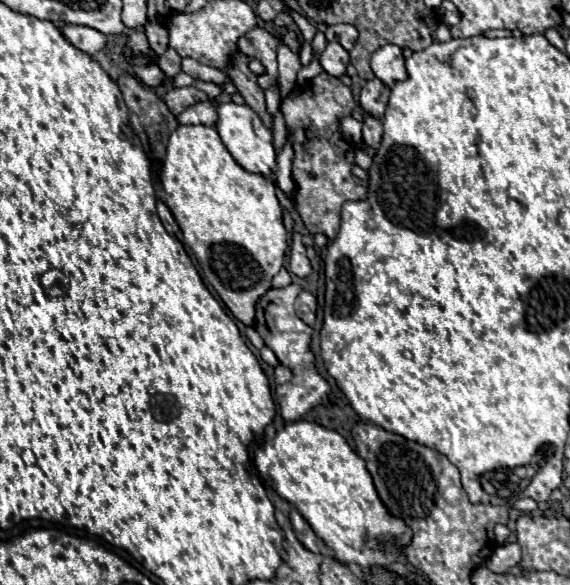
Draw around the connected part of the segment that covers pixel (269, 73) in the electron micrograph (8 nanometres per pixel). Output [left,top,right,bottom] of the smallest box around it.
[238,26,278,90]

